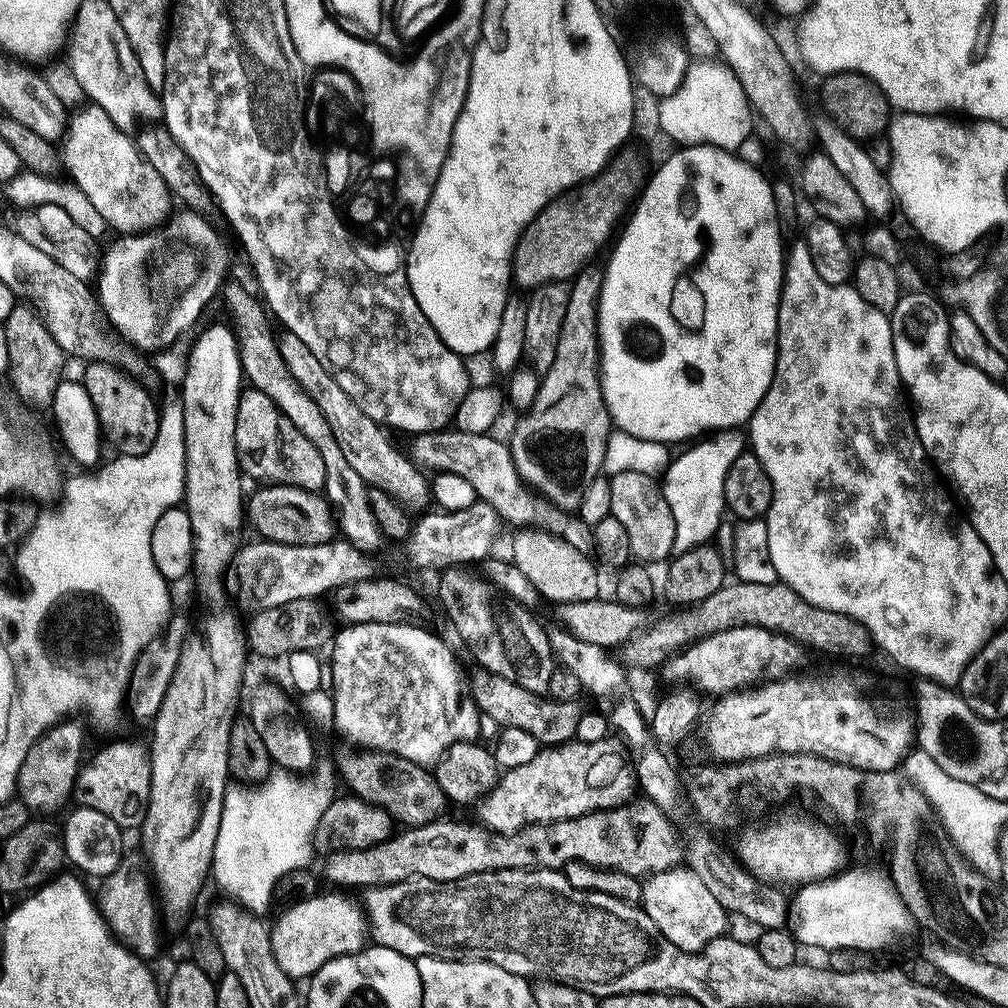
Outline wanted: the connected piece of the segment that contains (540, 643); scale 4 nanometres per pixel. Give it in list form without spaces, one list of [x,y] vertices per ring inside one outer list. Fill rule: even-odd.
[[[448,566],[440,572],[440,604],[446,615],[452,619],[460,640],[472,651],[472,656],[481,664],[485,673],[501,676],[531,692],[547,693],[554,657],[549,635],[540,629],[533,613],[513,600],[507,593],[496,588],[488,579],[475,571],[467,572],[464,566]]]

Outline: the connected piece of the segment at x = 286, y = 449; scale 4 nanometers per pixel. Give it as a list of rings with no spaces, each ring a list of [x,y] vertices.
[[[249,387],[240,393],[236,411],[236,458],[240,461],[245,477],[253,476],[256,480],[266,480],[264,482],[271,482],[273,485],[298,488],[311,494],[319,493],[324,487],[326,469],[318,450],[266,394],[254,387]]]

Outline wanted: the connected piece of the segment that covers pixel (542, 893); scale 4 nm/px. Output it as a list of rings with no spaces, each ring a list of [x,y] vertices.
[[[511,868],[510,870],[498,870],[497,872],[479,872],[457,880],[431,880],[418,876],[414,880],[404,880],[400,884],[382,884],[369,888],[363,893],[363,896],[365,900],[363,900],[363,903],[366,907],[366,915],[371,928],[371,939],[379,947],[394,950],[413,962],[419,960],[421,956],[437,956],[443,960],[458,960],[461,958],[488,960],[492,964],[497,964],[506,970],[515,972],[518,976],[525,978],[540,976],[536,978],[553,984],[565,984],[597,998],[621,996],[631,992],[666,992],[670,994],[668,974],[672,974],[672,964],[670,964],[672,952],[660,952],[652,962],[648,962],[646,954],[644,954],[648,938],[646,936],[642,938],[642,932],[638,932],[638,930],[632,932],[634,928],[618,922],[616,918],[612,918],[608,914],[602,914],[602,912],[596,912],[596,892],[577,892],[576,889],[570,886],[570,882],[565,878],[563,871],[555,868]]]

